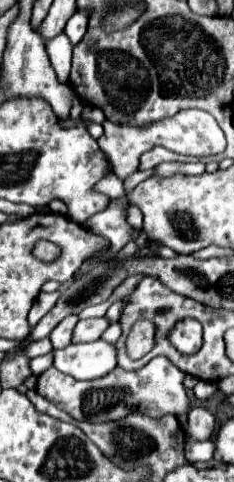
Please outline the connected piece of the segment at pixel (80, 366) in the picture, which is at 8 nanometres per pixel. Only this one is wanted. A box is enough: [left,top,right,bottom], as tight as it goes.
[54,339,116,379]

